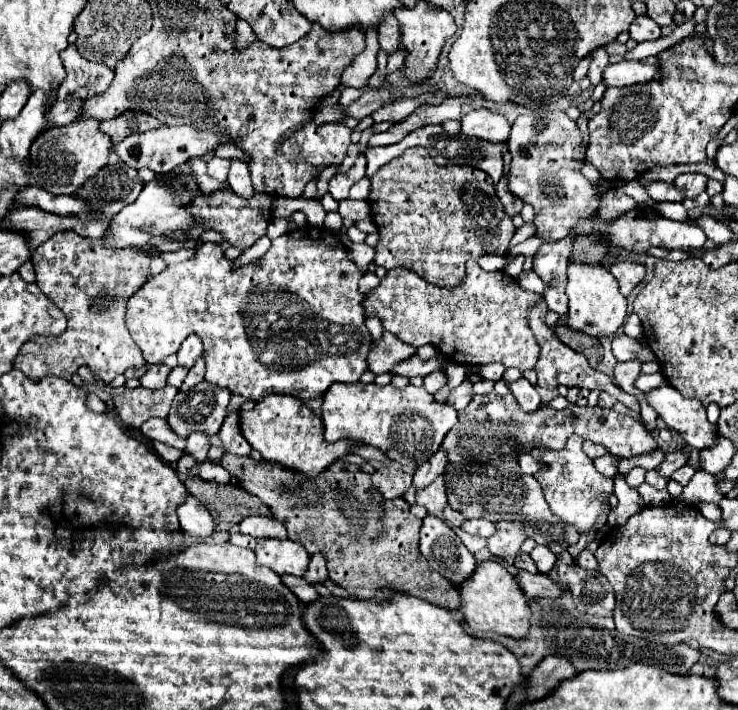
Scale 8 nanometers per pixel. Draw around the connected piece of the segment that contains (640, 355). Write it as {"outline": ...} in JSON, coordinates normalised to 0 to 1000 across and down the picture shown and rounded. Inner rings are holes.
{"outline":[[[836,472],[831,477],[831,500],[836,503],[836,508],[855,508],[855,506],[863,506],[869,511],[877,511],[877,508],[890,508],[885,494],[879,489],[869,489],[869,483],[858,475],[850,475],[850,472]]]}

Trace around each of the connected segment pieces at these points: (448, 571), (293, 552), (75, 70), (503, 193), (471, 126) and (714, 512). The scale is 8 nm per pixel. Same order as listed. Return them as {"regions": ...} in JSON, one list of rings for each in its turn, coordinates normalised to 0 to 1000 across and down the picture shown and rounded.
{"regions":[[[[579,725],[570,739],[568,776],[584,801],[598,807],[608,821],[622,827],[641,810],[646,790],[614,751],[614,745],[589,725]]],[[[354,759],[346,770],[348,796],[364,799],[375,810],[411,813],[419,796],[416,776],[392,759]]],[[[102,63],[83,72],[83,83],[91,97],[91,108],[77,125],[80,142],[118,142],[142,131],[153,114],[153,100],[145,92],[123,92],[104,75]]],[[[684,249],[679,252],[679,258],[676,258],[671,266],[673,266],[673,277],[676,277],[676,283],[682,286],[682,294],[684,294],[684,300],[687,300],[690,306],[701,303],[701,300],[709,294],[709,286],[687,269],[687,252],[684,252]]],[[[649,154],[638,156],[625,170],[625,185],[633,193],[644,193],[652,199],[671,199],[671,201],[687,201],[690,199],[690,182],[692,176],[687,168],[676,159]]],[[[949,707],[946,717],[955,731],[969,734],[969,737],[977,734],[977,720],[974,720],[974,714],[969,714],[969,708]]]]}

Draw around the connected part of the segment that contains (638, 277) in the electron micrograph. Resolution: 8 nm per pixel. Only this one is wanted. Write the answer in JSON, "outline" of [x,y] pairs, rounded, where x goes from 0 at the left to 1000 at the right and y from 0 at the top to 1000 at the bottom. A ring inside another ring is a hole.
{"outline":[[[844,368],[844,370],[833,370],[828,376],[828,387],[839,396],[839,407],[841,413],[850,418],[871,393],[874,393],[874,373],[866,373],[866,370],[852,370],[852,368]]]}

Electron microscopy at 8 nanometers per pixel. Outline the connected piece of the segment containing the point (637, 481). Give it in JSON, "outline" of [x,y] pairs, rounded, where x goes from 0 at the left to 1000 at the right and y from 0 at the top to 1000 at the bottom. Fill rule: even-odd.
{"outline":[[[869,658],[855,661],[855,663],[847,669],[847,677],[850,677],[855,686],[866,686],[866,683],[874,677],[874,661],[869,661]]]}

